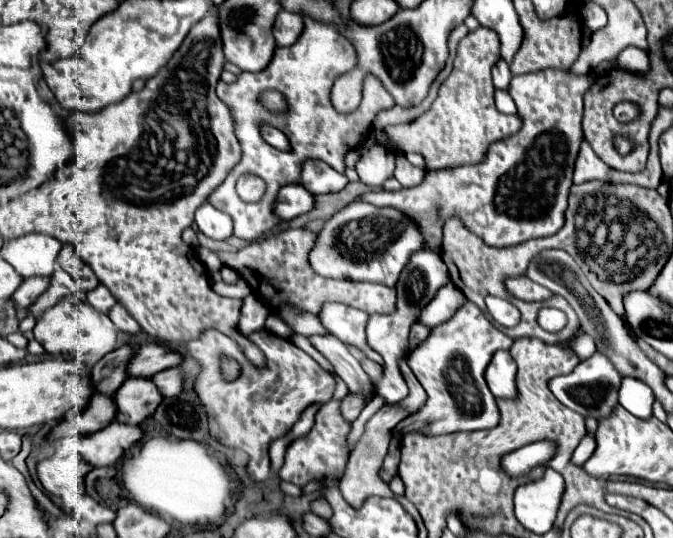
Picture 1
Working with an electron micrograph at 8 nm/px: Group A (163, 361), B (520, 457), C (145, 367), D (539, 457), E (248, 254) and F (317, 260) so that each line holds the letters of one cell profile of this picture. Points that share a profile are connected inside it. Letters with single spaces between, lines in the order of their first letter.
A C
B D
E
F

